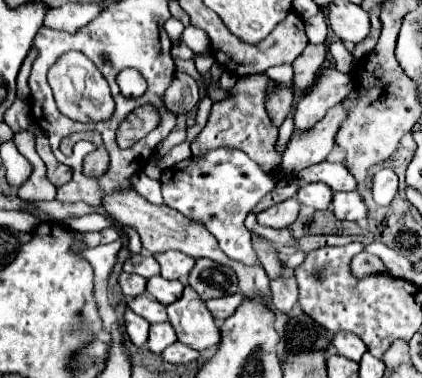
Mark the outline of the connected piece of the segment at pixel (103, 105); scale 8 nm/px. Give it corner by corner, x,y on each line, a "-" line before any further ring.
69,51
69,53
61,55
53,63
53,67
49,69
47,79
49,79
49,85
53,89
57,107
69,119
81,121
81,123
89,123
89,121
101,121
101,119
109,119
111,117
113,107
115,107
115,101
113,101
109,83
101,75
101,71
93,65
93,61
87,59
83,53

